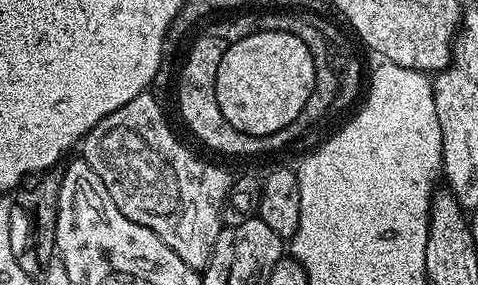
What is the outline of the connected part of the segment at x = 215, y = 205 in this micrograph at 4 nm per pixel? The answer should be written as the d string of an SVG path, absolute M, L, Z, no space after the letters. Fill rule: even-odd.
M143 93L127 101L123 109L115 109L115 113L103 117L95 129L86 133L79 151L85 163L91 165L95 173L99 173L99 181L107 185L107 193L111 193L111 201L119 205L119 213L123 213L123 217L151 229L151 233L158 235L163 245L179 253L179 257L183 257L189 267L203 269L209 264L215 241L223 226L221 210L229 192L231 175L213 163L204 163L177 140L155 96Z

